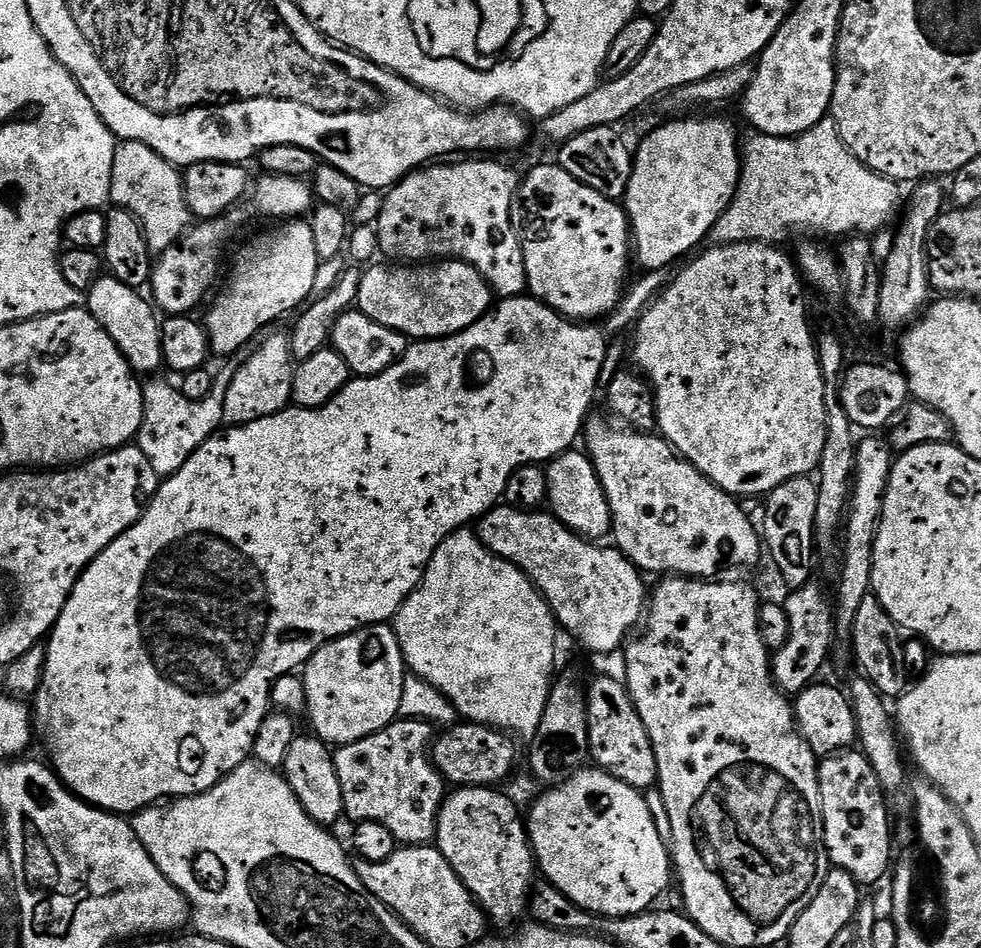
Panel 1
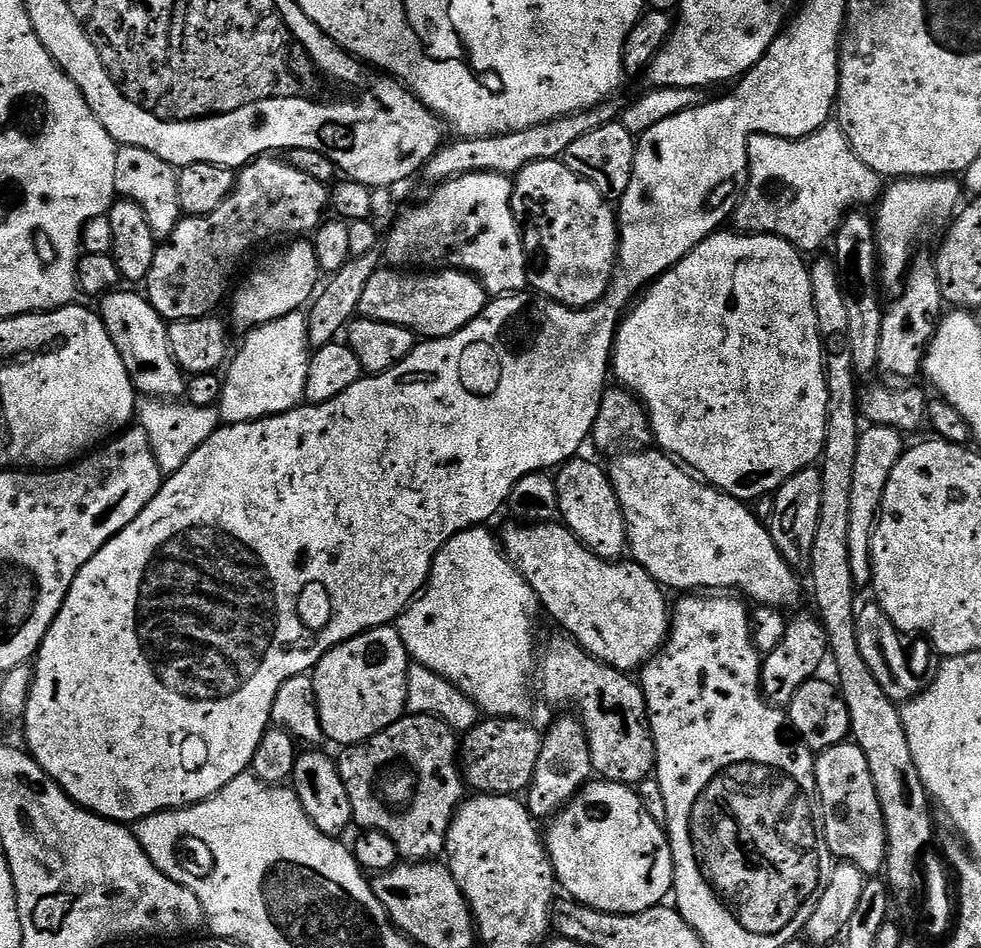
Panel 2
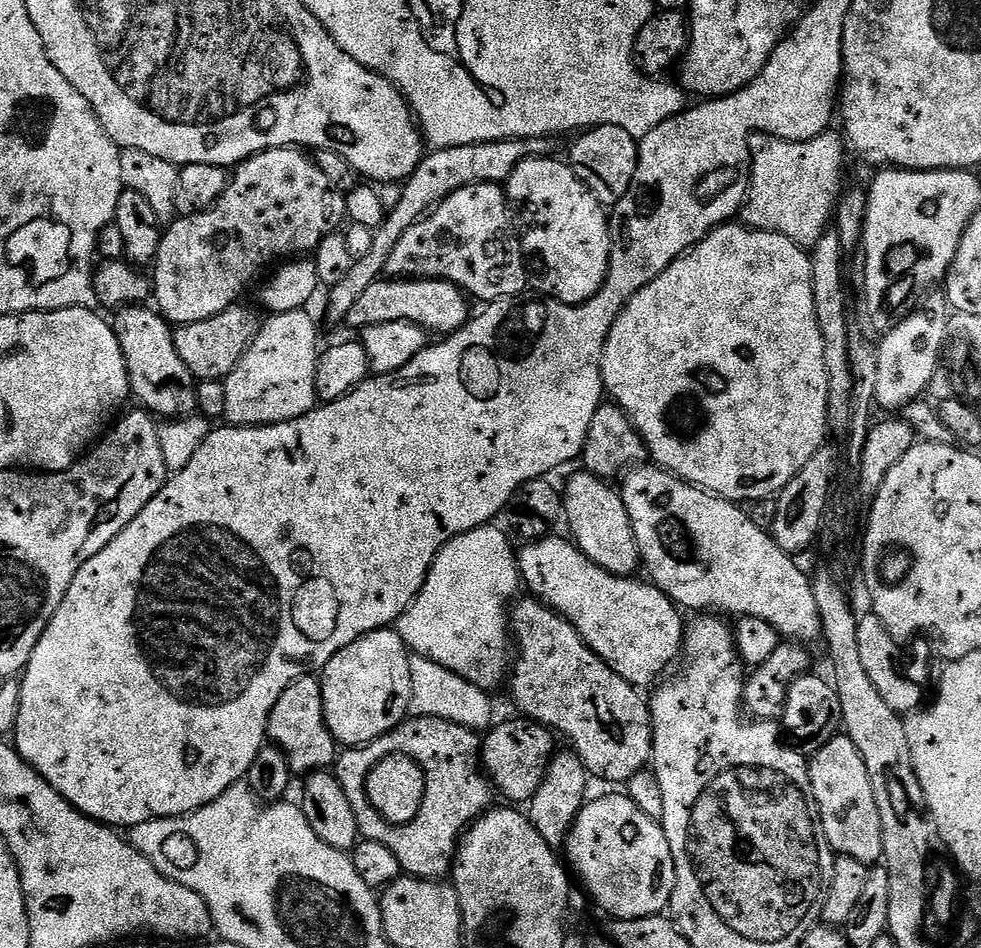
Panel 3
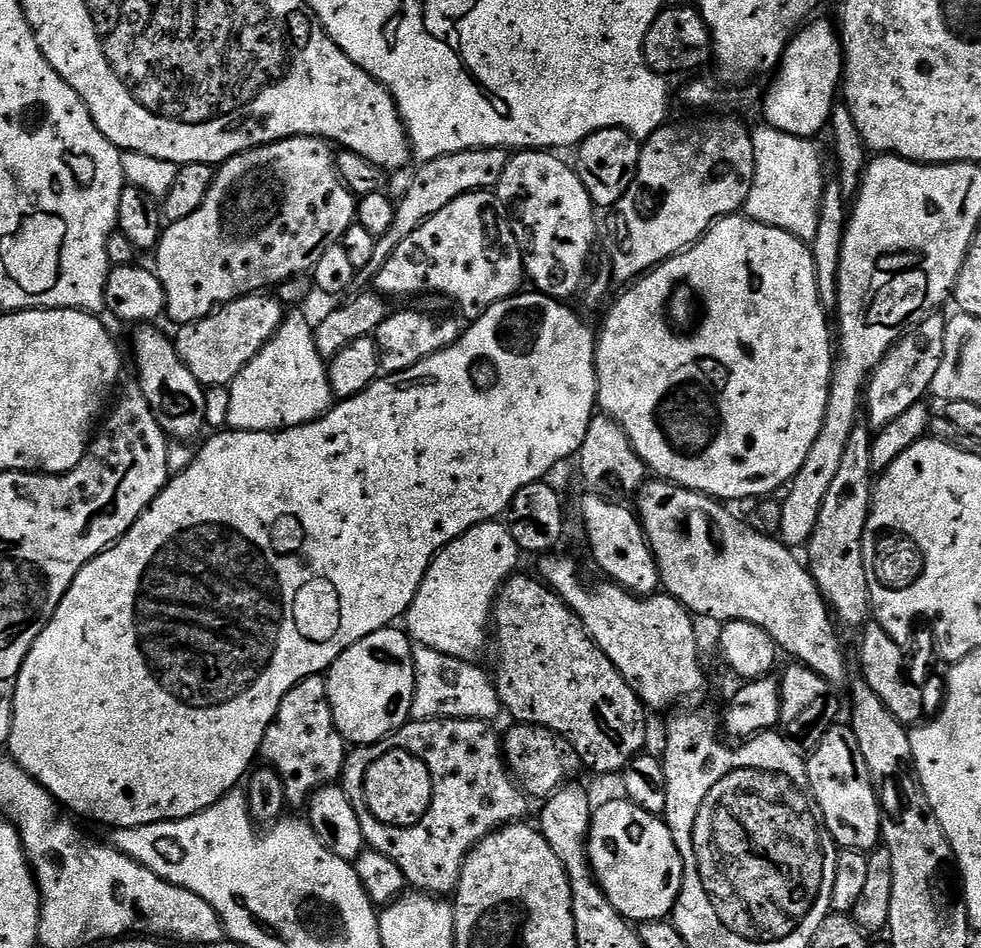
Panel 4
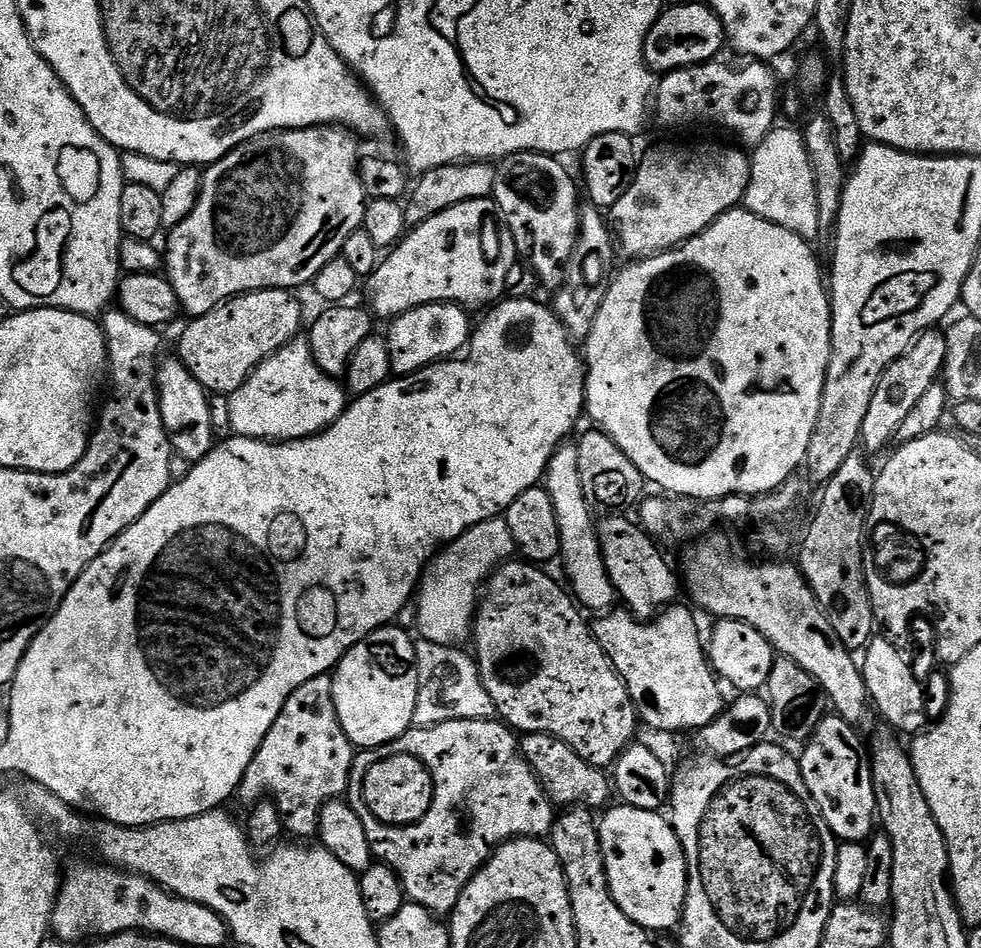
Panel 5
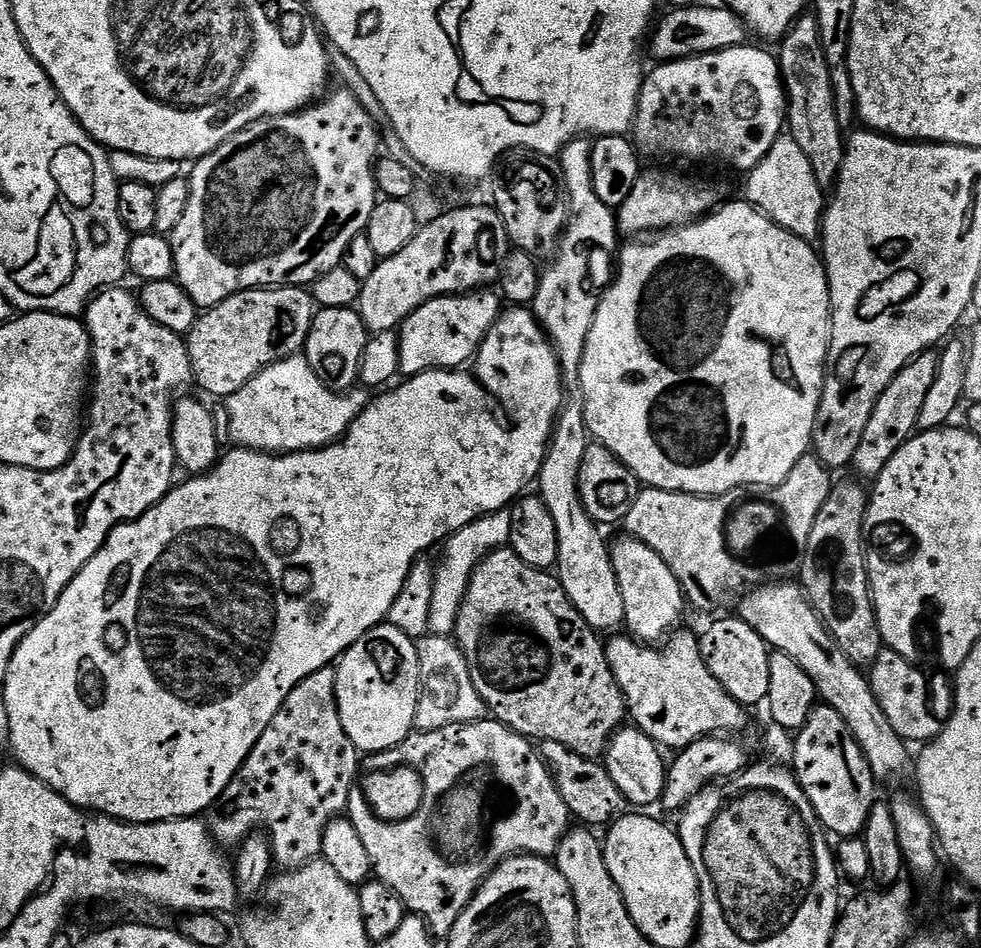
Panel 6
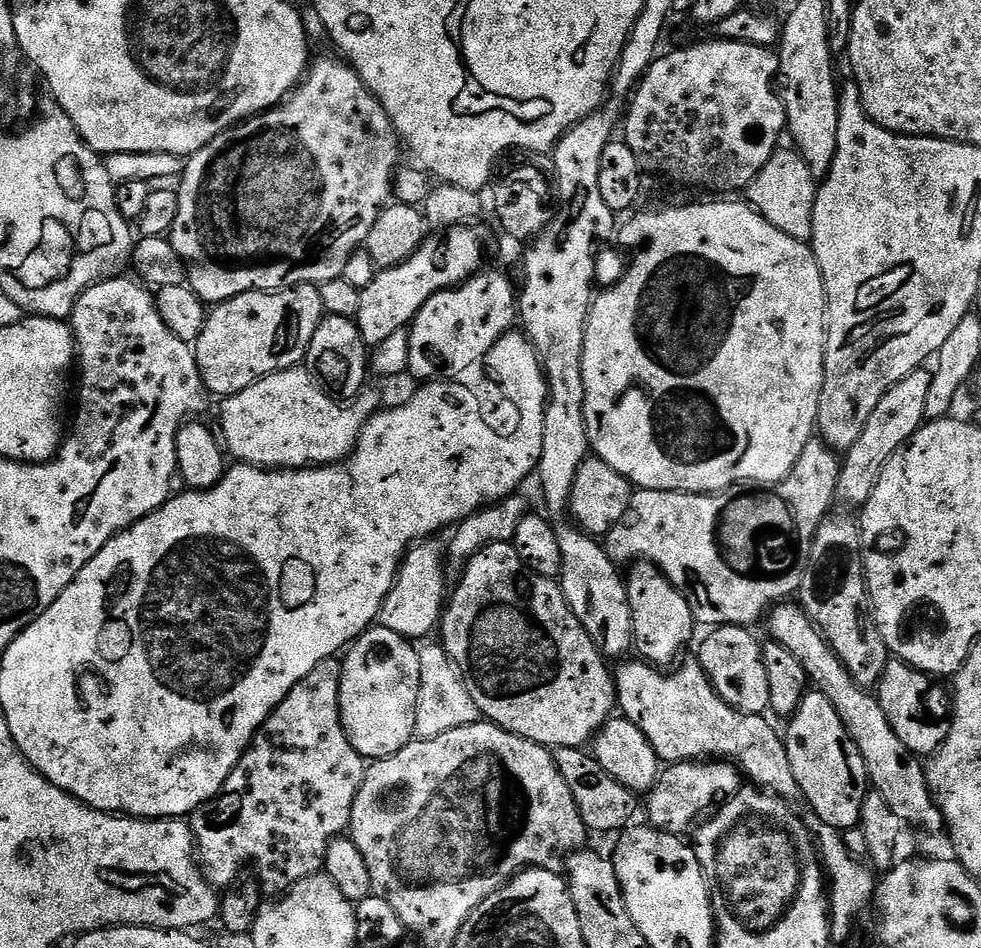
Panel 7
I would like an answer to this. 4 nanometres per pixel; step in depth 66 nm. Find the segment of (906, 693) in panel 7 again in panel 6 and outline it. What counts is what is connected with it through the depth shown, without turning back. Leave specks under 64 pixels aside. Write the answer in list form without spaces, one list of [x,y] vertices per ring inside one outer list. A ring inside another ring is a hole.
[[[882,650],[870,666],[870,683],[874,698],[878,698],[878,706],[882,706],[882,714],[886,714],[890,726],[894,726],[896,733],[905,742],[920,746],[940,732],[942,720],[932,713],[932,704],[928,701],[928,680],[916,666],[913,661],[902,658],[902,654]]]

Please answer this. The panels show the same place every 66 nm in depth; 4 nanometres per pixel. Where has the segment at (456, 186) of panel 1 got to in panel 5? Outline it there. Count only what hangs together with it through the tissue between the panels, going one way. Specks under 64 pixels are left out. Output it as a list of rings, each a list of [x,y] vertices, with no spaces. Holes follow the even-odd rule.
[[[489,198],[458,202],[458,206],[450,206],[450,210],[442,210],[434,214],[434,218],[415,225],[404,239],[381,259],[372,275],[367,277],[366,304],[373,317],[380,319],[381,316],[384,322],[391,322],[412,308],[427,304],[458,304],[465,310],[484,307],[487,309],[505,295],[504,287],[508,284],[508,275],[515,264],[518,264],[516,243],[510,230],[504,225],[504,217],[501,216],[496,201]]]

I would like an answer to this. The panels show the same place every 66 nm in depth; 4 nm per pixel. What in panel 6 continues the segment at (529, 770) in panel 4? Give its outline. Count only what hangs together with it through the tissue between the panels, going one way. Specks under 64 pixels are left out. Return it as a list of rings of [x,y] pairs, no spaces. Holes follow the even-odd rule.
[[[549,740],[539,741],[538,751],[549,770],[552,771],[552,776],[560,788],[562,798],[568,804],[569,813],[575,819],[577,816],[580,819],[577,821],[581,825],[604,824],[603,826],[608,826],[625,811],[624,796],[618,790],[618,786],[614,786],[614,778],[610,778],[608,769],[599,759],[571,752],[566,746],[562,746],[562,742],[550,742]]]

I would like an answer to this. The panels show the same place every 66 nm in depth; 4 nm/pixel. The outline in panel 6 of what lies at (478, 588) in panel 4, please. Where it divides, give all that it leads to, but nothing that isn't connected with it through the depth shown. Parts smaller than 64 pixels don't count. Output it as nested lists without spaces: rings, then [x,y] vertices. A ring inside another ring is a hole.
[[[511,511],[492,512],[488,516],[462,526],[462,530],[458,530],[444,541],[442,545],[444,553],[441,554],[440,561],[435,561],[434,564],[434,599],[430,602],[430,626],[428,627],[431,635],[452,636],[455,633],[458,610],[462,606],[474,570],[489,554],[508,544],[511,525]]]

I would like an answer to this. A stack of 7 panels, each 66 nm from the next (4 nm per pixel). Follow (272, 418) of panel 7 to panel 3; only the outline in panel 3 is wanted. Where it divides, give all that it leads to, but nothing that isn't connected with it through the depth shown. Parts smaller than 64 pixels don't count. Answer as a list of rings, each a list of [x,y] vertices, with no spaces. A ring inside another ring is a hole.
[[[299,308],[269,315],[268,321],[261,323],[256,330],[252,344],[242,354],[238,366],[232,373],[224,377],[226,386],[226,410],[223,419],[232,426],[259,426],[290,422],[294,418],[302,418],[317,407],[316,394],[316,324],[312,321],[311,311]]]

